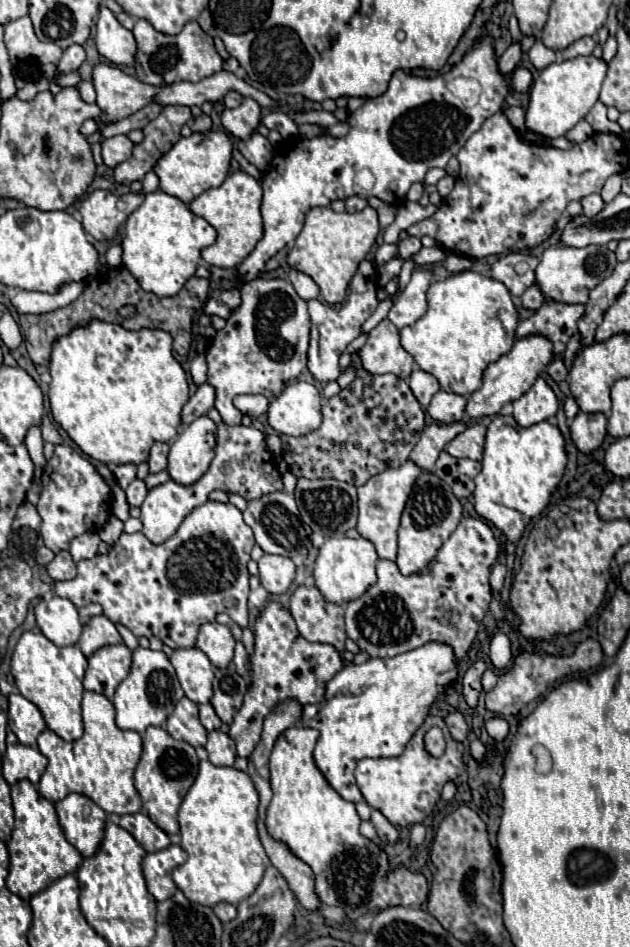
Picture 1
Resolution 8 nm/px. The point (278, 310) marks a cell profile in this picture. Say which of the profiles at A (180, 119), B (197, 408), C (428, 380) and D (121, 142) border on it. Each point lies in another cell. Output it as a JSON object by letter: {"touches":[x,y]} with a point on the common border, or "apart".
{"A":"apart","B":{"touches":[214,392]},"C":"apart","D":"apart"}

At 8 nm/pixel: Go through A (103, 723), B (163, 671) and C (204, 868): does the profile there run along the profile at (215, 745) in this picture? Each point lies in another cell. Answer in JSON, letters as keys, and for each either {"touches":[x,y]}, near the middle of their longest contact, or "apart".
{"A":"apart","B":"apart","C":{"touches":[215,764]}}

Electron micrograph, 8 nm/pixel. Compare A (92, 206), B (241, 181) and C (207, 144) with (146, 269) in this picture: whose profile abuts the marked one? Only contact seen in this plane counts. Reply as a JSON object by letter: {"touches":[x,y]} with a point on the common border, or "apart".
{"A":{"touches":[133,211]},"B":{"touches":[209,225]},"C":{"touches":[174,195]}}

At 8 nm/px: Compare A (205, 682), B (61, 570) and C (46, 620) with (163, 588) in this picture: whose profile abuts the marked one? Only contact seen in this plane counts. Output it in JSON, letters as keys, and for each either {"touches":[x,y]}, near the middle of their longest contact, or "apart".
{"A":{"touches":[183,647]},"B":{"touches":[69,579]},"C":{"touches":[67,599]}}

